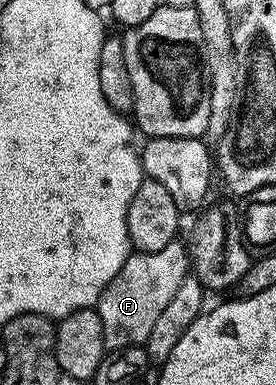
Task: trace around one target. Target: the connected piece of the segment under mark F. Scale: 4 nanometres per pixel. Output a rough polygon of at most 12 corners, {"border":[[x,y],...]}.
{"border":[[176,242],[136,251],[97,305],[103,343],[146,345],[189,275]]}

